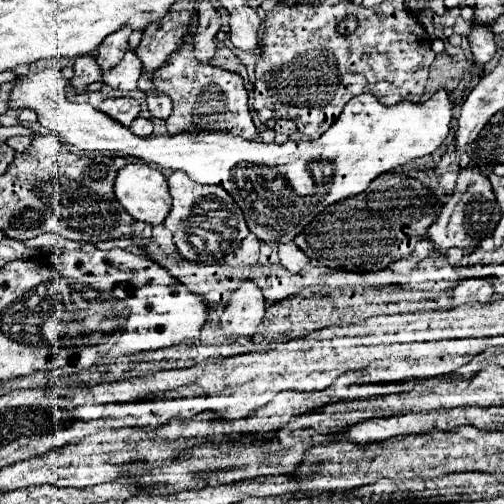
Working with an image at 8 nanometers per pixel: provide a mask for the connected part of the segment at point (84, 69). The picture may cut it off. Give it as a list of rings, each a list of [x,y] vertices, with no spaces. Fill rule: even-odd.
[[[81,56],[74,64],[74,76],[70,80],[76,93],[84,93],[87,86],[95,80],[101,80],[101,70],[97,64],[93,64],[93,56]]]

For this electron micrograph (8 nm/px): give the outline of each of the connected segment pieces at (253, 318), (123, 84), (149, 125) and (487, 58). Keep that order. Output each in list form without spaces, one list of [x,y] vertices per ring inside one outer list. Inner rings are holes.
[[[245,280],[243,286],[233,292],[231,302],[221,312],[221,326],[225,336],[253,336],[255,328],[265,316],[265,300],[255,282]]]
[[[127,50],[123,60],[109,72],[103,74],[103,82],[115,90],[135,90],[137,80],[141,76],[141,62],[137,62],[137,54],[133,50]]]
[[[137,118],[137,120],[131,122],[129,130],[131,130],[135,136],[143,136],[143,138],[147,138],[147,136],[153,134],[153,122],[147,120],[147,118]]]
[[[471,26],[469,44],[471,44],[471,52],[473,52],[475,66],[485,66],[485,64],[491,62],[491,58],[495,56],[497,46],[495,46],[495,42],[493,42],[493,32],[491,32],[489,28]]]

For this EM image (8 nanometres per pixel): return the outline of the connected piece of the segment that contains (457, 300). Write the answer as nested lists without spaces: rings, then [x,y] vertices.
[[[479,278],[479,280],[465,280],[459,282],[453,290],[451,290],[451,306],[449,308],[457,308],[463,304],[487,304],[491,302],[493,296],[493,286],[491,286],[491,278]]]

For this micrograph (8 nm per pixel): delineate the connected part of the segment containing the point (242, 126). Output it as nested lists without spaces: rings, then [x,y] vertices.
[[[197,22],[191,26],[189,38],[185,38],[185,46],[177,50],[177,54],[169,56],[169,62],[157,70],[153,84],[159,92],[169,94],[173,102],[173,112],[167,118],[167,132],[169,134],[181,134],[181,132],[229,132],[235,136],[241,136],[245,140],[255,138],[255,124],[247,106],[247,92],[243,86],[241,76],[219,70],[211,64],[201,64],[193,56],[193,32],[197,28]]]

